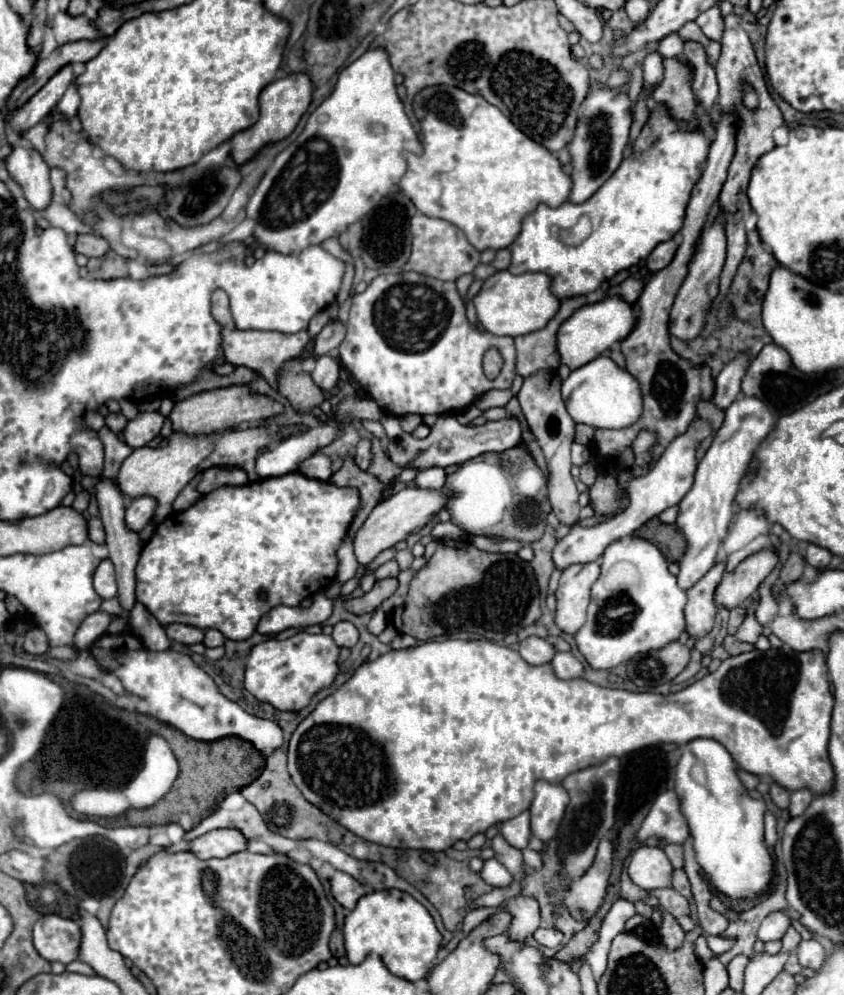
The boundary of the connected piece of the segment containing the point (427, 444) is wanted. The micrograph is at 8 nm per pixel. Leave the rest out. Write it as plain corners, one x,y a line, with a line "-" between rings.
385,414
381,418
381,424
387,430
389,436
389,458
391,462
395,462
401,468
431,468
431,466
451,466
451,464
463,464
479,454
485,452
503,452
509,450
517,444
521,444
521,426
519,420
513,416
507,416
503,420
491,420
485,422
483,426
463,426
455,420
455,416
451,414
443,414
437,418
437,422
431,428
431,434
423,440
413,438
411,434
403,432
399,426
399,418
393,414

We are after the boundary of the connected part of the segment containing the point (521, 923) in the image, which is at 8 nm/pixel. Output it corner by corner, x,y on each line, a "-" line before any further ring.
517,896
507,902
505,908
511,914
509,934
517,940
525,940
529,934
533,934
539,928
541,916
539,916
539,902
531,896

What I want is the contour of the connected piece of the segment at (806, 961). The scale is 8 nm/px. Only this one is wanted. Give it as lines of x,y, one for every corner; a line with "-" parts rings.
801,940
797,946
797,958
801,966
807,966
811,970
819,970
825,960
825,950
817,940

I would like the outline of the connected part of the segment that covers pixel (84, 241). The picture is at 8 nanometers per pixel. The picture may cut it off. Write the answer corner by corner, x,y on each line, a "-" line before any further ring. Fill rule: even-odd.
79,234
75,242
75,252
85,256
103,256
109,250
109,242
99,234

